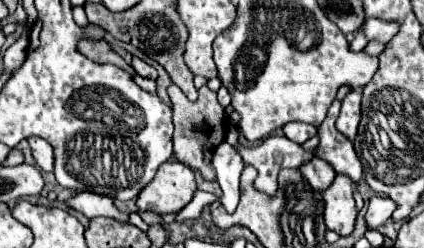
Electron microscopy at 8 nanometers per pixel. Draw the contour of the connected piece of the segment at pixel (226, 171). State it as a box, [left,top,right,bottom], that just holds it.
[212,141,244,213]

